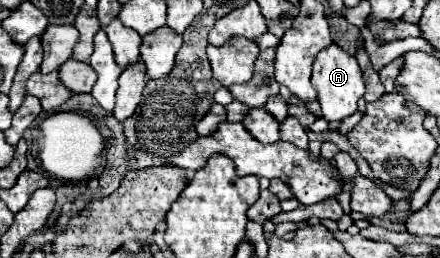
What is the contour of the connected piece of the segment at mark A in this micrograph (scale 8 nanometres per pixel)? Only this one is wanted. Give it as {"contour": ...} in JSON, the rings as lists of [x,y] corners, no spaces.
{"contour":[[[335,44],[321,50],[321,54],[317,56],[317,60],[313,64],[311,82],[313,82],[313,86],[319,94],[321,112],[323,112],[323,118],[327,122],[343,120],[345,116],[353,114],[357,110],[359,98],[363,98],[363,94],[365,94],[365,82],[363,82],[363,74],[361,74],[361,68],[359,68],[357,60],[353,56],[349,56],[347,52],[343,52]]]}

